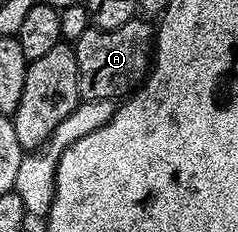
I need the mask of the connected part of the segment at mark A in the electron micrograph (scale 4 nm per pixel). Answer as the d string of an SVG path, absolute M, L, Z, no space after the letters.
M139 16L130 18L121 28L88 28L73 45L79 73L79 97L85 102L106 98L119 100L130 95L153 65L153 26Z

